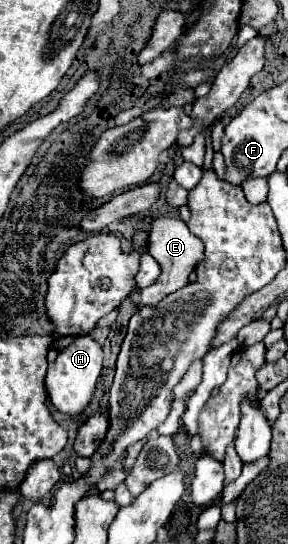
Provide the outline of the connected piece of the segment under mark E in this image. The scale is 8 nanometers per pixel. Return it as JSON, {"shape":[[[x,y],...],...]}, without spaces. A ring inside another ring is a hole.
{"shape":[[[157,216],[153,222],[153,228],[149,232],[147,248],[149,248],[149,254],[161,264],[163,272],[153,286],[139,290],[139,296],[141,296],[139,306],[159,304],[167,294],[183,288],[189,282],[189,274],[193,272],[195,264],[199,260],[203,260],[203,242],[187,228],[187,224],[179,216]]]}

